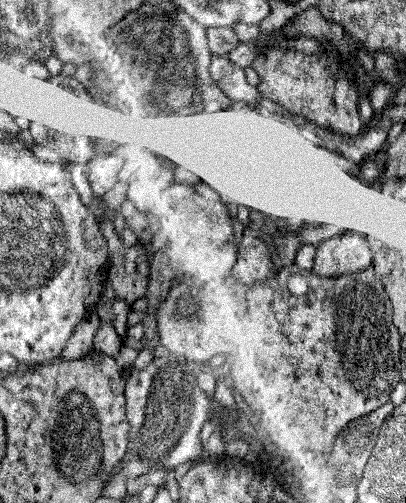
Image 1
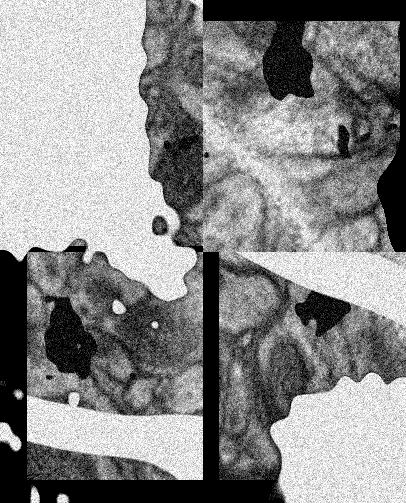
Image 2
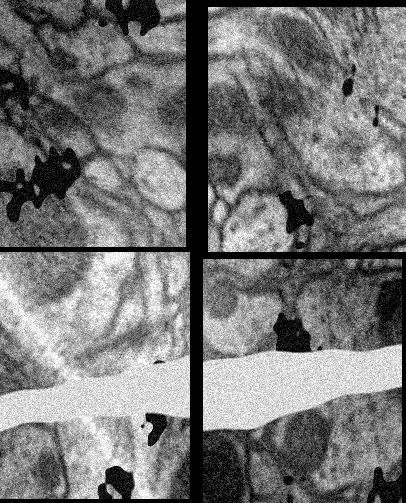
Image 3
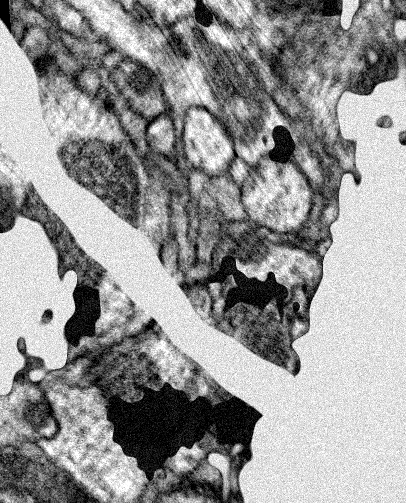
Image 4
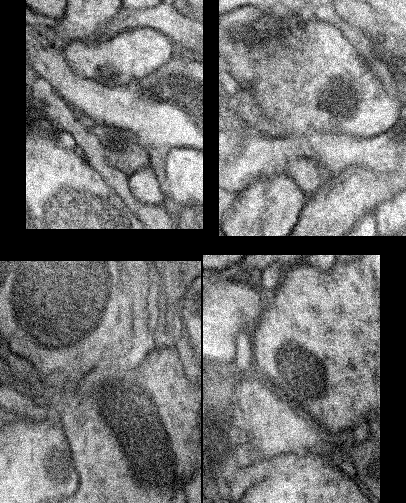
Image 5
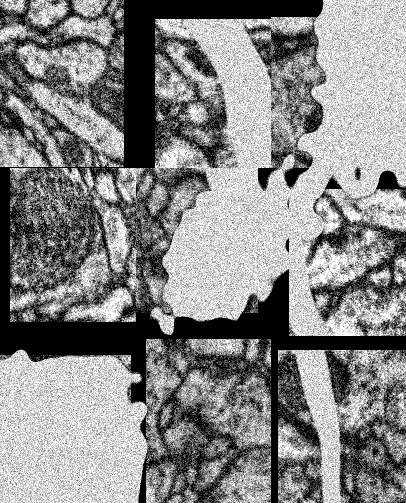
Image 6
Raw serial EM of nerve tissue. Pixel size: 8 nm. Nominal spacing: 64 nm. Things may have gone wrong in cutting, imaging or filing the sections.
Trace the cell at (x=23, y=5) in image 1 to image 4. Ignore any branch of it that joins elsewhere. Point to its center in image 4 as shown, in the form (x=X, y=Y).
(x=69, y=20)

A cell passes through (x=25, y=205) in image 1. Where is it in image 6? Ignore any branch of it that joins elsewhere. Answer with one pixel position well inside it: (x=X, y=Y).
(x=36, y=211)

